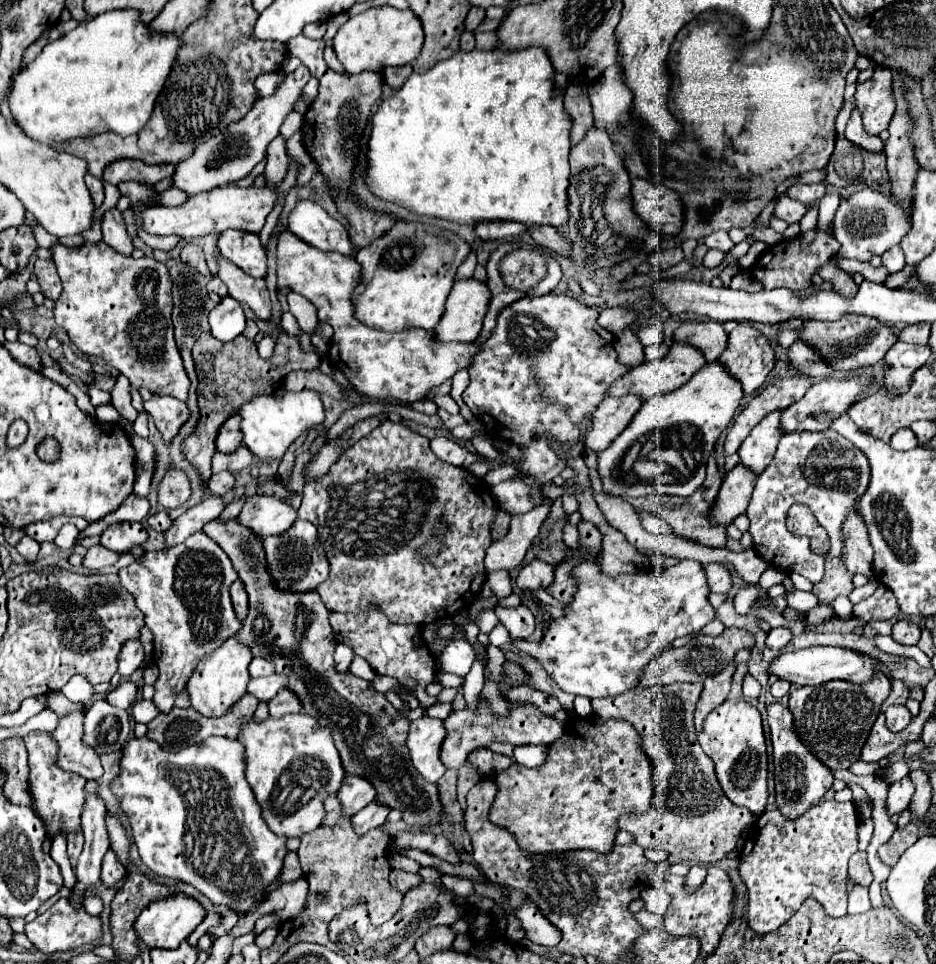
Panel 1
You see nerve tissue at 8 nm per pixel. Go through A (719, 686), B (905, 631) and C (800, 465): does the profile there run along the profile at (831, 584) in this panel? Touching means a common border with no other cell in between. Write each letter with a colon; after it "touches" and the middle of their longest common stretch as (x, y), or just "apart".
A: apart
B: apart
C: touches (824, 572)

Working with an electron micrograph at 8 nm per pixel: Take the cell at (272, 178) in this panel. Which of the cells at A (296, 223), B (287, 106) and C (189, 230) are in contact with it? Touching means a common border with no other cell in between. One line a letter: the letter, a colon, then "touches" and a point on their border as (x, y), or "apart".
A: apart
B: touches (269, 144)
C: touches (268, 186)

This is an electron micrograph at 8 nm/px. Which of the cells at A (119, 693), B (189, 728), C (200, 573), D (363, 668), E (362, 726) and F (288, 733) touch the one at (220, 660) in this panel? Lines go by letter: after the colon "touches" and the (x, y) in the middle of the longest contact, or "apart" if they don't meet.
A: apart
B: touches (217, 716)
C: touches (206, 656)
D: apart
E: touches (244, 645)
F: apart

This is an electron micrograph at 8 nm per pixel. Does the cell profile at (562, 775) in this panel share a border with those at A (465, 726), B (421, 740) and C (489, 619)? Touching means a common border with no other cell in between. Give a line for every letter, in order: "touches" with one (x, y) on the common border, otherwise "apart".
A: touches (560, 737)
B: apart
C: apart

